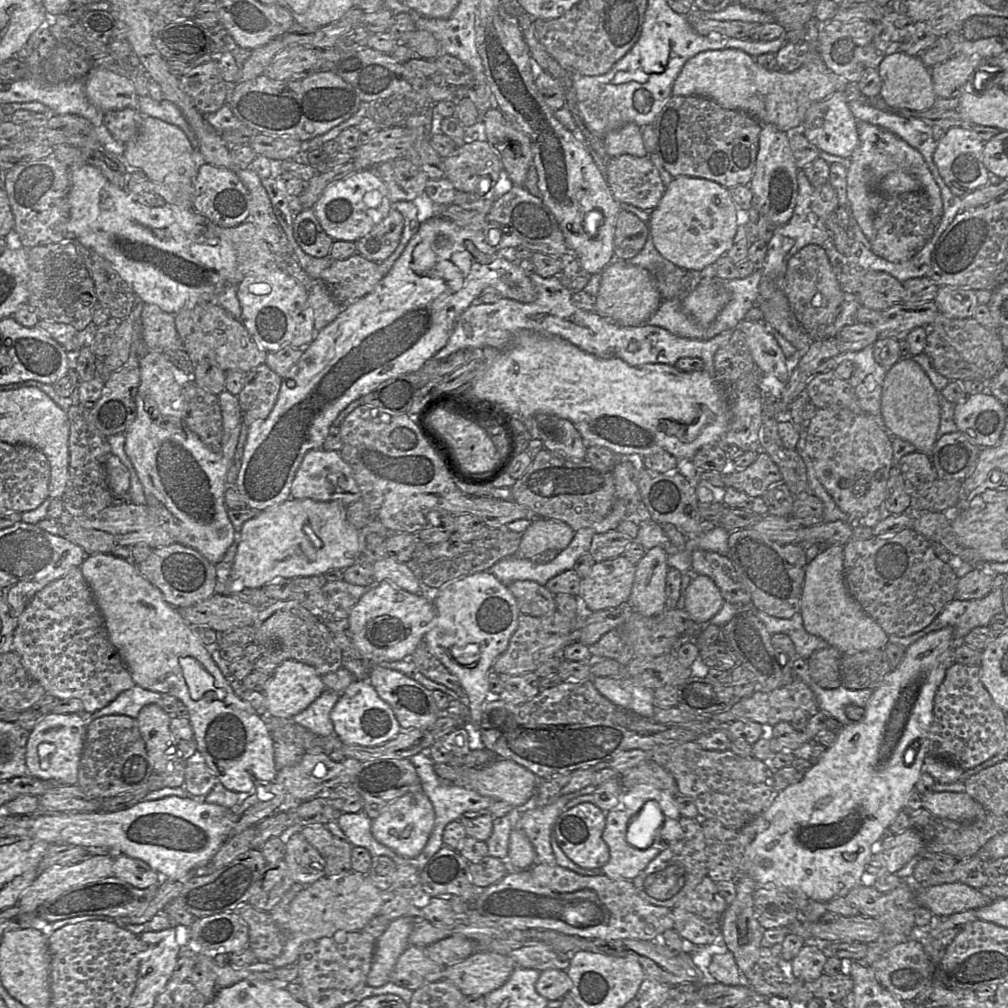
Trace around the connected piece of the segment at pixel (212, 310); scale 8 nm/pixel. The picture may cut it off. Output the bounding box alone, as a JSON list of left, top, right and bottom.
[175,302,268,373]

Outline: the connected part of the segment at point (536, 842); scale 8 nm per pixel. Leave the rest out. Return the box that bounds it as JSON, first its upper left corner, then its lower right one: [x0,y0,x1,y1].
[517,794,570,865]

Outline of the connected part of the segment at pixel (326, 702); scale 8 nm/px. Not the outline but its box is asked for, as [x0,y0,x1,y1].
[295,690,340,736]

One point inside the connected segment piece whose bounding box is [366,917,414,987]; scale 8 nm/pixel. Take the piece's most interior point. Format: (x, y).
(394, 940)

